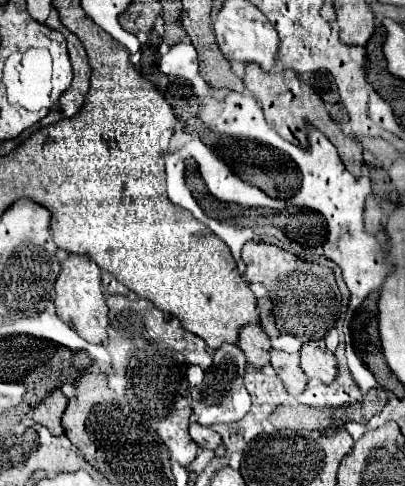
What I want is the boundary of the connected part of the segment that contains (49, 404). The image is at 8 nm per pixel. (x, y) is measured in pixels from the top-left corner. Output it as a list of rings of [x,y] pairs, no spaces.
[[[55,389],[51,395],[47,395],[33,411],[33,419],[39,425],[45,425],[53,435],[61,437],[63,435],[63,427],[61,427],[61,415],[67,407],[67,397]]]

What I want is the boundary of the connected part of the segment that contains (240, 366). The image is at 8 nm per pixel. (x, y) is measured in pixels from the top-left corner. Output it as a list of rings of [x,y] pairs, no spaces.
[[[225,343],[219,347],[219,351],[213,357],[213,367],[205,373],[203,383],[191,391],[191,397],[193,397],[191,407],[201,425],[209,427],[215,423],[231,423],[231,421],[239,421],[241,417],[247,415],[247,411],[251,407],[251,395],[247,393],[247,389],[243,385],[245,365],[247,365],[247,359],[237,345]]]

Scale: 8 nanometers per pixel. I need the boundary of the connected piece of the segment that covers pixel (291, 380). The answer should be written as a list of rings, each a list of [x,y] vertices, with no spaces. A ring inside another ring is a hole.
[[[271,351],[271,365],[277,371],[279,379],[285,383],[285,389],[291,391],[291,395],[299,395],[305,391],[307,375],[299,367],[299,355],[289,355],[285,351]]]

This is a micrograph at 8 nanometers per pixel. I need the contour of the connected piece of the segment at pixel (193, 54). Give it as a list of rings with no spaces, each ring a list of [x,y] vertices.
[[[179,43],[175,47],[171,47],[163,57],[161,57],[161,63],[159,63],[159,69],[165,73],[165,75],[171,75],[171,77],[181,77],[181,79],[193,79],[197,75],[197,69],[199,69],[199,63],[197,63],[197,51],[191,47],[191,43]]]

